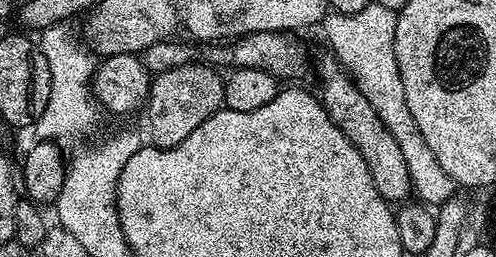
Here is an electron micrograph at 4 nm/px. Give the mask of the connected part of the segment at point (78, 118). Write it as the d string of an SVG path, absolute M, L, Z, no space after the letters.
M68 22L52 24L38 36L46 66L50 66L50 102L46 102L42 118L36 120L34 132L40 140L50 140L60 146L64 146L67 140L86 135L95 126L98 113L96 98L92 94L92 75L96 73L98 60L87 43L78 39L77 29L75 32L71 26Z

